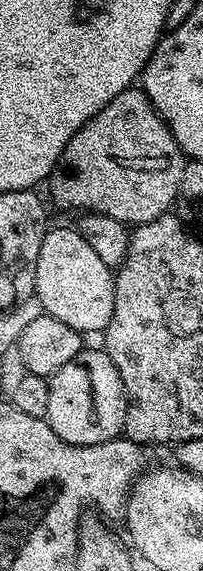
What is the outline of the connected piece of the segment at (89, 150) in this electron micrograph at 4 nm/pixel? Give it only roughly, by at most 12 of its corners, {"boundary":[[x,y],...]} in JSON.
{"boundary":[[131,86],[48,177],[62,208],[137,226],[175,207],[182,148]]}

